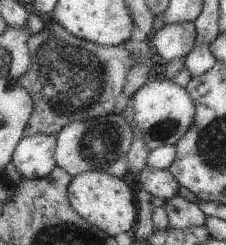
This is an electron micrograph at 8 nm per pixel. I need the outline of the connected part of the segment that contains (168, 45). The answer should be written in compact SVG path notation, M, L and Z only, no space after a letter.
M194 22L159 24L150 37L158 61L169 64L189 55L195 47L197 30Z

